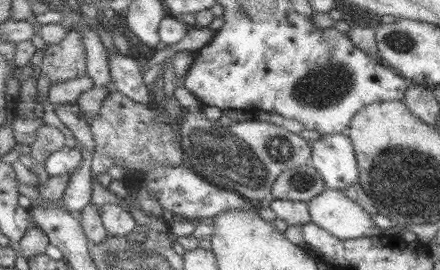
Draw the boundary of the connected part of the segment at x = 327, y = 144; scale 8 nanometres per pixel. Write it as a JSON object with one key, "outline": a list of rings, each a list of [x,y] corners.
{"outline":[[[346,132],[321,135],[311,147],[311,166],[318,171],[320,177],[324,180],[324,185],[326,188],[342,191],[349,185],[358,184],[359,177],[357,161],[350,138],[347,136]]]}

